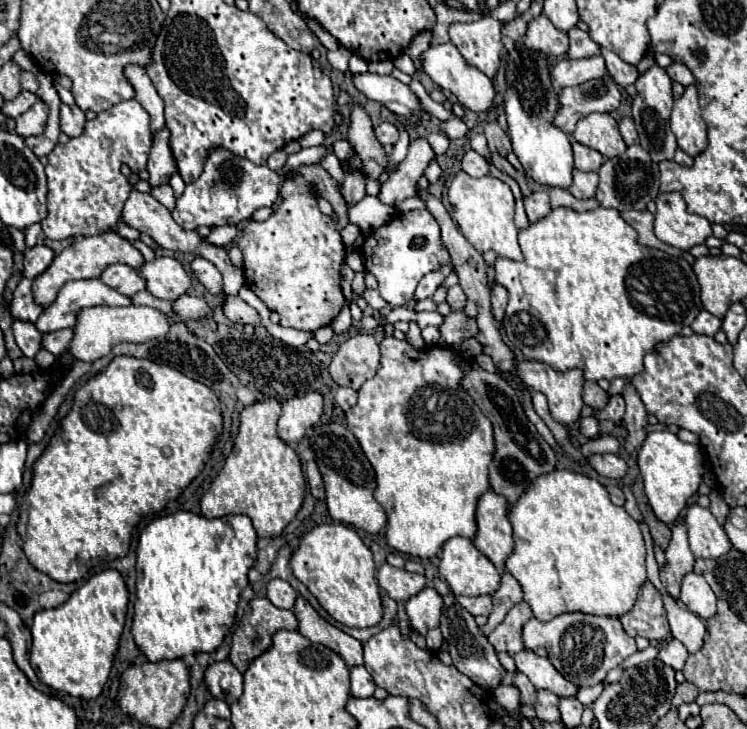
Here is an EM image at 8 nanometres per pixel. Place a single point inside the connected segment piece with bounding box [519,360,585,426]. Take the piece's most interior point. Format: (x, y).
(563, 390)

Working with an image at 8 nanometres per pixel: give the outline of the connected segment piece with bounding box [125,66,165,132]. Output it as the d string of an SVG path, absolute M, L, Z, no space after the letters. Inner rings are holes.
M127 66L125 76L131 80L131 86L137 92L135 100L139 100L139 104L143 104L143 108L151 116L151 130L157 132L159 128L165 126L165 118L163 118L163 100L159 98L153 82L149 80L147 72L141 66Z

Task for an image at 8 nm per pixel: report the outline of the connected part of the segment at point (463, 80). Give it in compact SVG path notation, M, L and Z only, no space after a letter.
M447 42L447 44L431 44L423 54L421 54L421 66L423 66L423 72L435 82L439 84L441 88L453 92L453 96L459 98L459 102L473 110L473 112L483 112L487 108L491 108L493 104L493 98L495 98L495 90L493 90L493 84L487 76L483 76L483 72L479 72L477 68L471 68L463 56L459 54L459 50Z

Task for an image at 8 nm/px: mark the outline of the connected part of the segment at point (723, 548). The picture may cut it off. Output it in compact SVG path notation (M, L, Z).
M691 504L685 512L685 520L695 558L719 558L731 550L727 534L707 508Z

